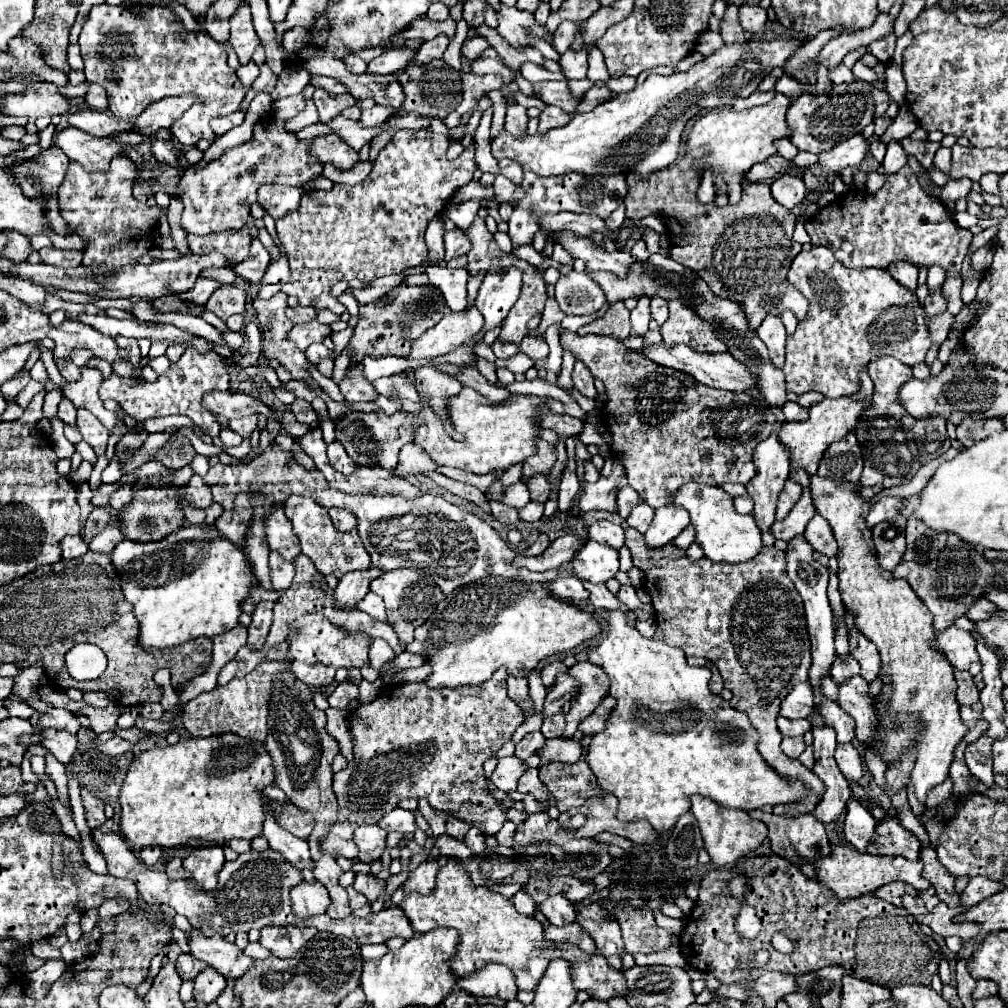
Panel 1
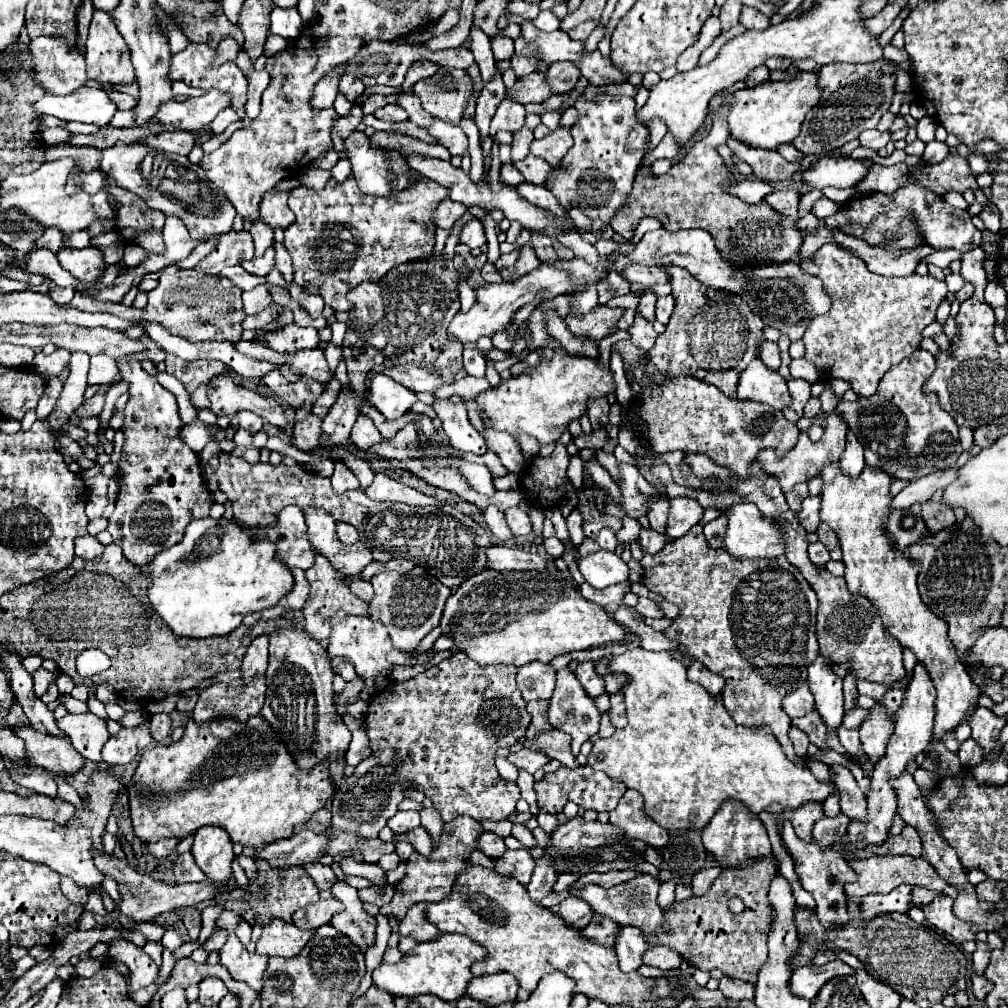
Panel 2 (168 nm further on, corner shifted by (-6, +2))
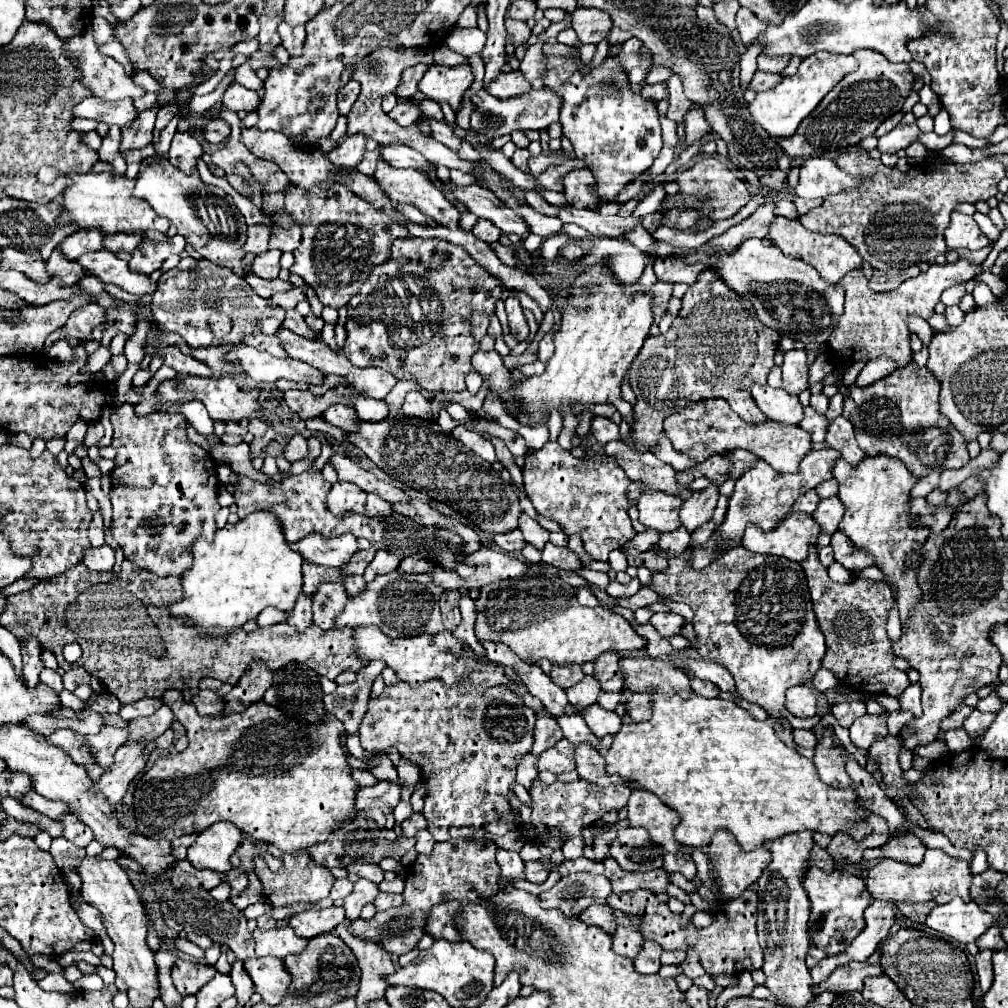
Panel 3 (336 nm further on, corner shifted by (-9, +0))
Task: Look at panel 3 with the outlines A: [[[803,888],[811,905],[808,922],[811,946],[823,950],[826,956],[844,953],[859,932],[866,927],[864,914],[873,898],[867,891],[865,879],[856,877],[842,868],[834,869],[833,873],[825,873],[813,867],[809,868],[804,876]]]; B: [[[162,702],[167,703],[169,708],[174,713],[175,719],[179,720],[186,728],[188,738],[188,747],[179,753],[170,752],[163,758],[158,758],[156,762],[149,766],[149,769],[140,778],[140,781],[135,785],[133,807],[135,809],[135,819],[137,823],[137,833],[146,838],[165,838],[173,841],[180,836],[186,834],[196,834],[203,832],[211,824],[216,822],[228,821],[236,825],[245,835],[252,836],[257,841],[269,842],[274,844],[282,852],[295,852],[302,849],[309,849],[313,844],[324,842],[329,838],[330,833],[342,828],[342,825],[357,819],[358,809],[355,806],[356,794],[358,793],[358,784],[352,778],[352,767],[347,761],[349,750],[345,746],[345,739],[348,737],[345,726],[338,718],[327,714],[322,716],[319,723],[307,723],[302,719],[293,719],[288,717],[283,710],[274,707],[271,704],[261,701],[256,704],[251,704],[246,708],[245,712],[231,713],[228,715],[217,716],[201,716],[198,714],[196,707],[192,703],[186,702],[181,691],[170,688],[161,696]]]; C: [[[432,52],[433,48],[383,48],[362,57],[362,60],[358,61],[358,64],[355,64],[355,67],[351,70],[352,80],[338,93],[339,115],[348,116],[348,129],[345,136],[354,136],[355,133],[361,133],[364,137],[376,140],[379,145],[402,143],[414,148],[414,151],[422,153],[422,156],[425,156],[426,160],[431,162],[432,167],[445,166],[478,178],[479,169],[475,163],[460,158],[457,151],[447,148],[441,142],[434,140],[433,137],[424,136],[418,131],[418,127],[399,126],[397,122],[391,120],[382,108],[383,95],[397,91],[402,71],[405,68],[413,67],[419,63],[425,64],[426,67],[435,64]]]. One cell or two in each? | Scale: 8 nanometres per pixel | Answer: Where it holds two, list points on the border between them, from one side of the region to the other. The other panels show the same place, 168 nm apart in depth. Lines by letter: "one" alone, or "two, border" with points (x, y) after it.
A: one
B: one
C: two, border (352, 79), (355, 79), (360, 84), (360, 90), (347, 115)

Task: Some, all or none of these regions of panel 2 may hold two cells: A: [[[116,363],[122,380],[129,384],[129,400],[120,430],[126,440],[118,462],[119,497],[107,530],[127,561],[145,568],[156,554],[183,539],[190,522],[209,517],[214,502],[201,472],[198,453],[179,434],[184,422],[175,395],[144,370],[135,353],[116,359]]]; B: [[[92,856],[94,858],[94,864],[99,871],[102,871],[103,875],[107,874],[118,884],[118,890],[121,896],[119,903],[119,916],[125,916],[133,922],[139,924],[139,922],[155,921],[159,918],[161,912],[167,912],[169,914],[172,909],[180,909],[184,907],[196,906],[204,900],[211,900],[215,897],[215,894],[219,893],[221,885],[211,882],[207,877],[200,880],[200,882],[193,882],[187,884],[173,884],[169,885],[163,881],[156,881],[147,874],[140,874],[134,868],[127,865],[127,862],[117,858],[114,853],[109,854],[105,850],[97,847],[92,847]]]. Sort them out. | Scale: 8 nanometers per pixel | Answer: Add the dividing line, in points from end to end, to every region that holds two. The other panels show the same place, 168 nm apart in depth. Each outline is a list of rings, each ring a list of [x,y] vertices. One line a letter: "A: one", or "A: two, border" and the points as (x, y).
A: one
B: one

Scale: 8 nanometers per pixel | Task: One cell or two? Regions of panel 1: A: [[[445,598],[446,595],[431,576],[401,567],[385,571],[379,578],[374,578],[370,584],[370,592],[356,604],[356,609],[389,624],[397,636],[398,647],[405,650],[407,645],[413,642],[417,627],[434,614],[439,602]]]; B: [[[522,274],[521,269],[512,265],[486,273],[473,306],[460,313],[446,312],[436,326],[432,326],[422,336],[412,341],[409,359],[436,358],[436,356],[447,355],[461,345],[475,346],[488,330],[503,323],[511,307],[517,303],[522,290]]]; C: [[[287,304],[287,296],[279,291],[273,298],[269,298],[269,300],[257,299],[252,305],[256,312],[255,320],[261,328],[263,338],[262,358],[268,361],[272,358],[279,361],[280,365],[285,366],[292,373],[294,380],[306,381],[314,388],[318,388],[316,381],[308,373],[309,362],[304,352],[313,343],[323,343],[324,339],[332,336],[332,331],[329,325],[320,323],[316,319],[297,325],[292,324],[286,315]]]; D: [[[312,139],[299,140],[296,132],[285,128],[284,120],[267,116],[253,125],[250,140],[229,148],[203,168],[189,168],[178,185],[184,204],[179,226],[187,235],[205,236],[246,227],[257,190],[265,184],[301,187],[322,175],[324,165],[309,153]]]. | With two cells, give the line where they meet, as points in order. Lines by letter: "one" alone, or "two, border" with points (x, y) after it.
A: two, border (370, 591), (372, 590), (381, 598), (385, 609), (386, 621)
B: two, border (474, 302), (484, 320), (484, 324), (483, 329), (467, 344)
C: two, border (293, 324), (284, 337), (303, 353)
D: one

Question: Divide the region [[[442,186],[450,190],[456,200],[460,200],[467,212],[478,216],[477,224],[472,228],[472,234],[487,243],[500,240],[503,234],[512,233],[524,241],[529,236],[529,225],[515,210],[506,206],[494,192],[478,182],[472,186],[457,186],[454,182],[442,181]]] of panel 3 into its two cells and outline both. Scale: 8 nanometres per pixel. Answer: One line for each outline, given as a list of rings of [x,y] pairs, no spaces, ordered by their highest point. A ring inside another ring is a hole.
[[[447,180],[447,182],[442,181],[442,186],[450,190],[456,200],[464,204],[467,212],[472,212],[478,216],[478,219],[484,218],[492,221],[503,234],[518,234],[522,241],[529,236],[529,225],[524,218],[506,206],[506,203],[480,182],[472,186],[457,186],[454,182]]]
[[[484,218],[478,219],[477,224],[472,228],[472,234],[487,243],[496,242],[502,236],[502,232],[496,224]]]

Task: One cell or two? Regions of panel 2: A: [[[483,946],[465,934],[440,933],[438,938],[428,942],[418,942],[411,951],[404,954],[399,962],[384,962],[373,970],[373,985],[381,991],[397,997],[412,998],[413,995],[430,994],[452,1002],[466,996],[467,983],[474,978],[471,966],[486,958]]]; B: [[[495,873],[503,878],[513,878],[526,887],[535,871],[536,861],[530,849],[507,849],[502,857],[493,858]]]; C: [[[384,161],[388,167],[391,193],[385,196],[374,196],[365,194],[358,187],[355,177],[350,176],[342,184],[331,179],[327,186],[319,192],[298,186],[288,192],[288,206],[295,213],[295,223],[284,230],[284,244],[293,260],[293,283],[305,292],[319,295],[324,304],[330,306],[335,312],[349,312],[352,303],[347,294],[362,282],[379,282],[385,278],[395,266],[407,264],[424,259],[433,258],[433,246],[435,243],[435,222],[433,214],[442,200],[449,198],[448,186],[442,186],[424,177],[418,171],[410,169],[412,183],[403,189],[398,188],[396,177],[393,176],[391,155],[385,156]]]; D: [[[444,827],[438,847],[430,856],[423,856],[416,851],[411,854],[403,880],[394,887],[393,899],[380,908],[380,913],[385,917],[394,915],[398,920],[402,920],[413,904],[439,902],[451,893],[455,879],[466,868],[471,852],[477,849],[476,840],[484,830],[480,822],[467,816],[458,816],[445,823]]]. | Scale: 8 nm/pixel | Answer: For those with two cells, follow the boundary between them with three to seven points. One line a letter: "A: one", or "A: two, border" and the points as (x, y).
A: one
B: one
C: one
D: one

